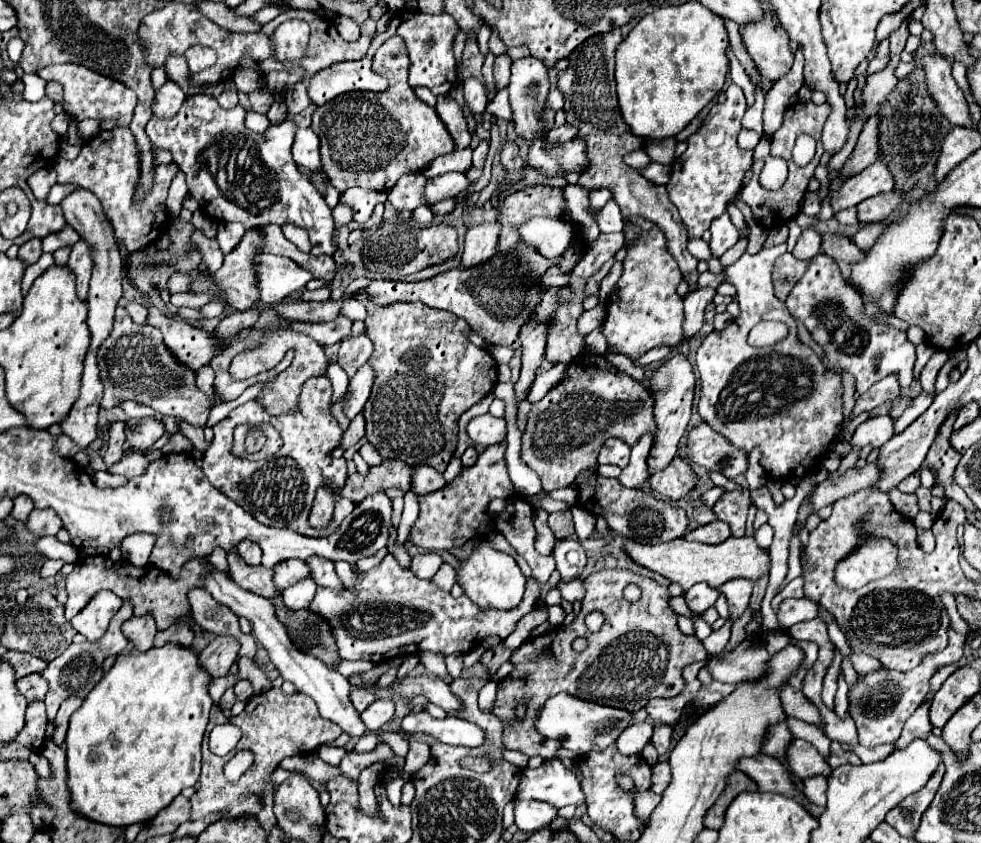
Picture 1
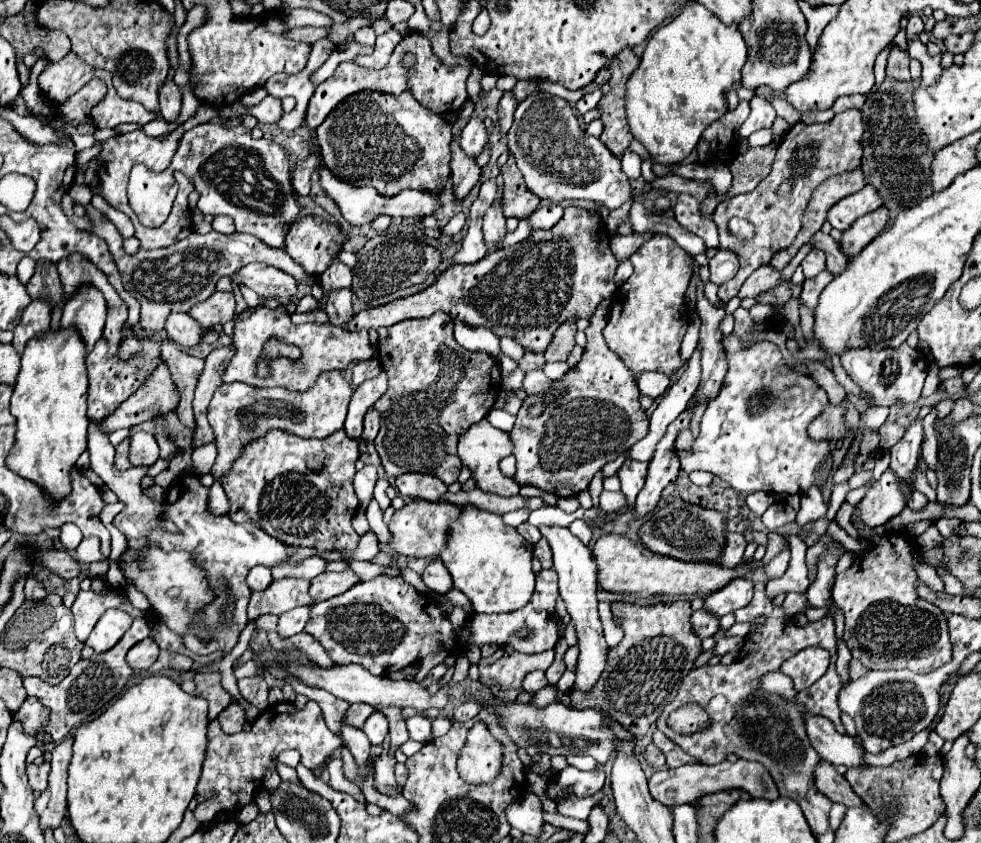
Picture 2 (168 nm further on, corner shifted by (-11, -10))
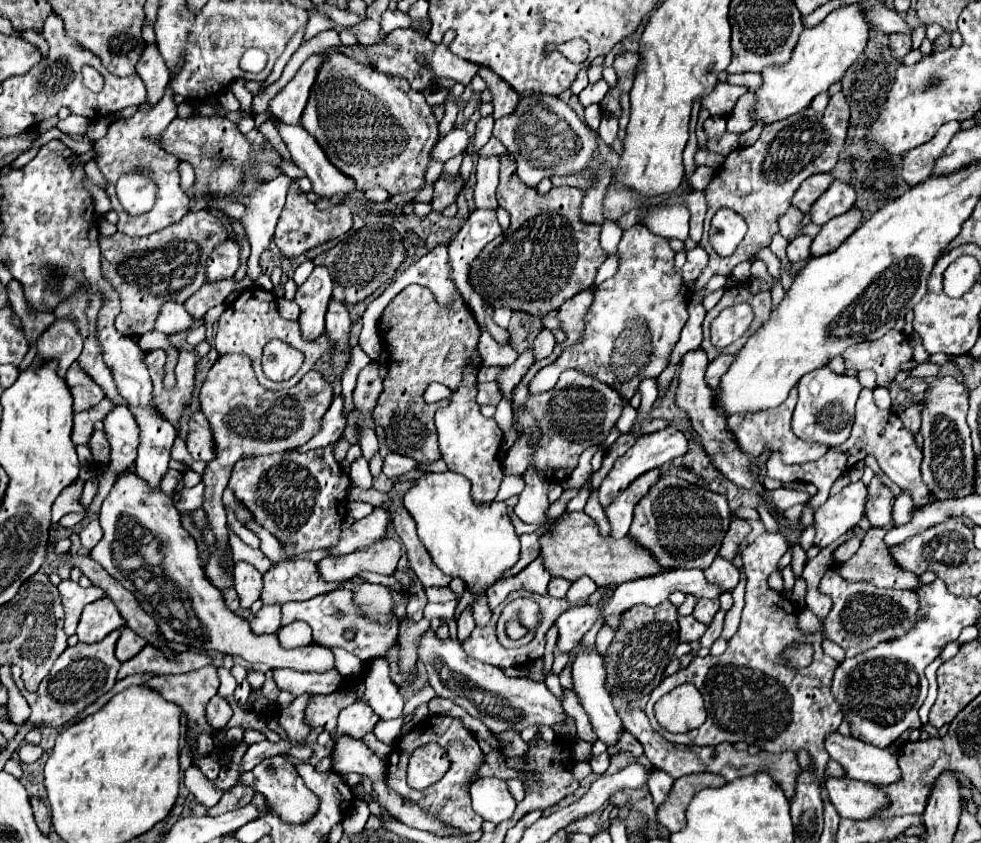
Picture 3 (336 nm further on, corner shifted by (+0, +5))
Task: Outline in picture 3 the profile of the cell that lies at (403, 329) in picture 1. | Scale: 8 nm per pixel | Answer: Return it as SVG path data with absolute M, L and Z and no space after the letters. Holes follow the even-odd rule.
M409 285L385 307L377 331L383 347L389 351L389 367L383 379L383 393L373 411L373 423L375 427L383 427L385 445L391 453L413 457L417 463L435 463L441 459L441 453L433 415L437 409L449 405L449 399L429 405L423 393L435 381L447 385L453 393L459 389L467 363L481 361L477 349L479 325L463 301L459 301L459 307L441 307L429 289Z

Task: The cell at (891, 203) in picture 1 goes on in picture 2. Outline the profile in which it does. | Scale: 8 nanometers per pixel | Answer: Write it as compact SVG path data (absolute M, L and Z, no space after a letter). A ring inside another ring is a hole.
M880 206L878 210L870 212L870 214L864 214L860 216L854 226L850 226L842 238L840 238L840 250L848 256L848 258L854 258L856 254L862 252L862 248L872 240L876 238L884 226L886 226L886 220L888 220L888 210L884 206Z

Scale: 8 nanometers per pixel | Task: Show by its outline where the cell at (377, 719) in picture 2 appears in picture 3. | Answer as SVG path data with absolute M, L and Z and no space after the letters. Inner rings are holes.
M357 699L353 705L345 707L339 713L337 733L361 739L369 731L373 731L373 727L375 727L377 721L379 721L377 713L373 713L373 709L369 709L369 705L365 705L361 699Z

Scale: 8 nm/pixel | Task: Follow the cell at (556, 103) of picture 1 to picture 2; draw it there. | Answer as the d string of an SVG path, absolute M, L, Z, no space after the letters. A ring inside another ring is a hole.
M594 90L594 92L590 92L590 94L586 94L580 102L578 102L578 112L580 114L586 114L588 110L592 110L592 108L596 108L596 104L600 102L600 98L602 98L602 92L600 90Z

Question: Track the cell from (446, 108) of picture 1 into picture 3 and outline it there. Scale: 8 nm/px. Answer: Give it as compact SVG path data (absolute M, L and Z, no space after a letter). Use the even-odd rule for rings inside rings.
M461 173L455 175L453 179L439 177L439 179L435 181L435 193L433 193L433 201L431 201L433 209L435 209L435 211L443 211L447 205L455 203L457 193L461 191L461 187L463 187L463 177L461 177Z

